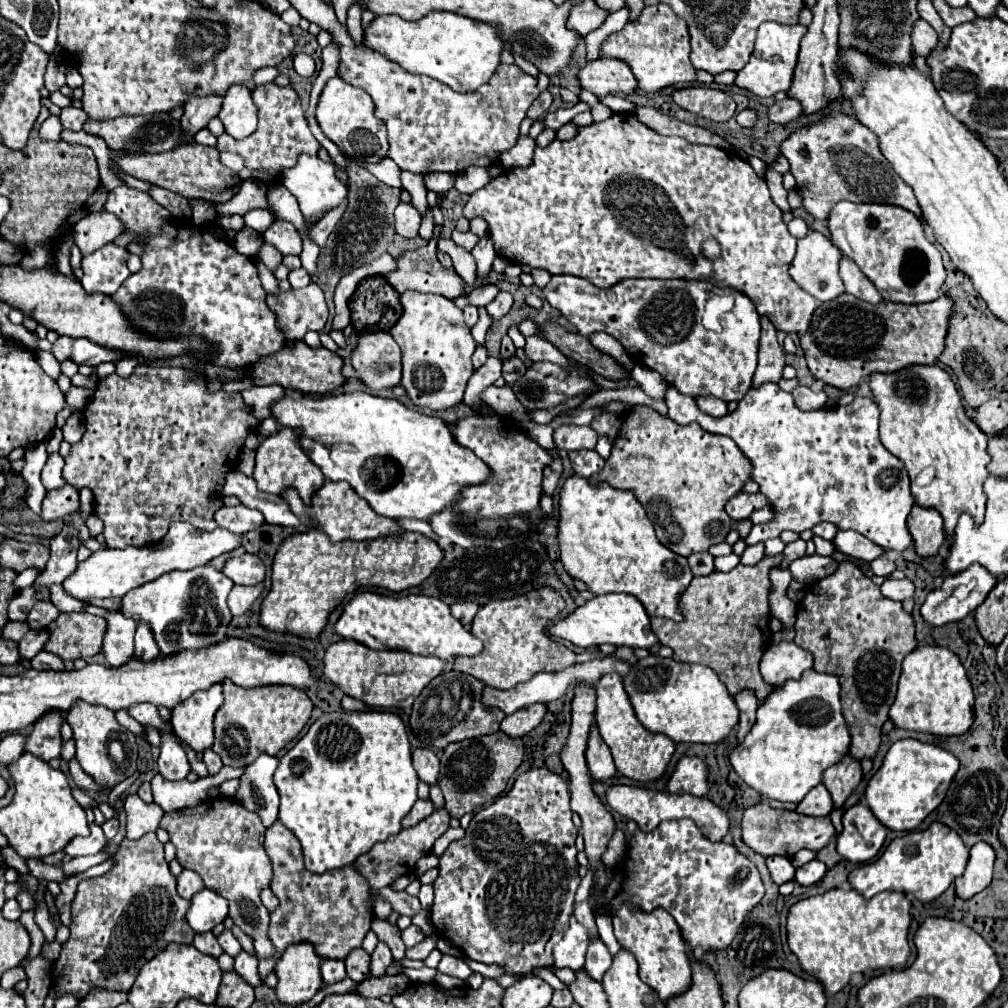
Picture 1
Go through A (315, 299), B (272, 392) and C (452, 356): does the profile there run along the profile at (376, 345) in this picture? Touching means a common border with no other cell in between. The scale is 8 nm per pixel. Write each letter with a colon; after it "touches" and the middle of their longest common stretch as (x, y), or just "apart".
A: apart
B: apart
C: touches (401, 354)

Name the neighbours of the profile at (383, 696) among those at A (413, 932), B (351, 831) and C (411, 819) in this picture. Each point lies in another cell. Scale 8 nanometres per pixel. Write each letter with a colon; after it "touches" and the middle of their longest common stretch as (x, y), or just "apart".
A: apart
B: touches (377, 708)
C: apart

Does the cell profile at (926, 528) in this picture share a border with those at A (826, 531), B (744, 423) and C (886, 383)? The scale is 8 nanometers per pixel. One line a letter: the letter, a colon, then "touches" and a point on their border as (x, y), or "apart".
A: apart
B: touches (907, 525)
C: touches (939, 514)

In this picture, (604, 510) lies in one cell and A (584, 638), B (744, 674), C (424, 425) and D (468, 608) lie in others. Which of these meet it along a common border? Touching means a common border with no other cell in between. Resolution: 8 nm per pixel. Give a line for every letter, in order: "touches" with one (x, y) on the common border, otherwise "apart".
A: touches (629, 594)
B: touches (677, 606)
C: apart
D: apart

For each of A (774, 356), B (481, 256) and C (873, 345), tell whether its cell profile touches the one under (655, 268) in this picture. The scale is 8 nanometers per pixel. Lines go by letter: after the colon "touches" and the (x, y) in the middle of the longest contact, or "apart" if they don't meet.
A: touches (771, 322)
B: touches (493, 244)
C: touches (810, 320)

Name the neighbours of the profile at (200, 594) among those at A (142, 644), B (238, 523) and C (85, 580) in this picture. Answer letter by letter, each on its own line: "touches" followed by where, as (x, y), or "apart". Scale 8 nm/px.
A: touches (152, 634)
B: apart
C: touches (163, 575)

